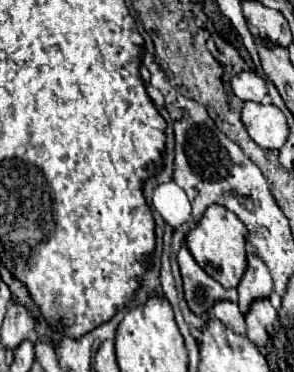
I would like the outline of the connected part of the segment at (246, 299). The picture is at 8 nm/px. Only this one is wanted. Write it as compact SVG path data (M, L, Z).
M248 256L248 268L236 290L242 314L248 312L248 306L252 306L256 298L268 298L272 294L272 276L258 256Z

